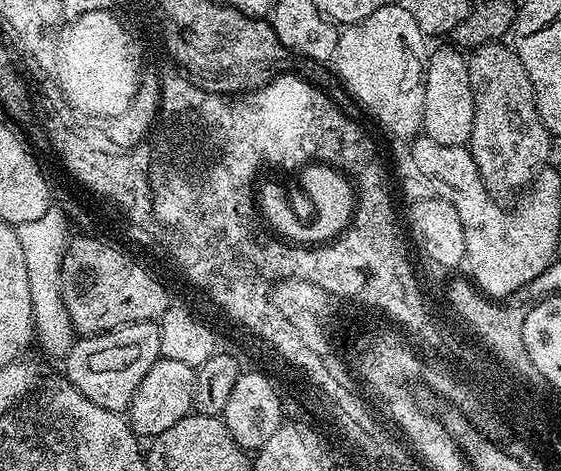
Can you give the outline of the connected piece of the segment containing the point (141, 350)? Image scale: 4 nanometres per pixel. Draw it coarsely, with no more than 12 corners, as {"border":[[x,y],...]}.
{"border":[[157,323],[75,339],[65,379],[125,413],[161,355]]}

